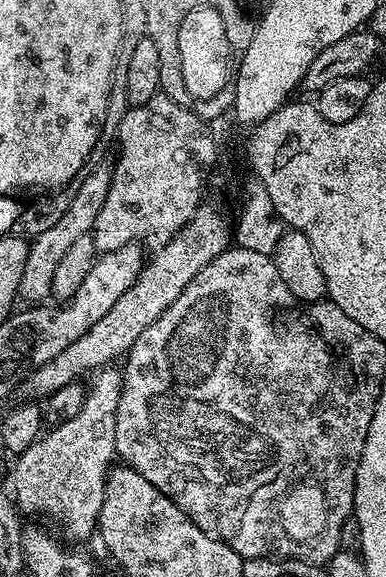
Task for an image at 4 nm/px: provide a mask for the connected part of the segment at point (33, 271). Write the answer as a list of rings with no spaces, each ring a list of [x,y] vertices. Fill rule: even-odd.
[[[109,163],[102,164],[99,168],[92,168],[77,181],[76,198],[72,198],[72,203],[69,204],[68,211],[60,218],[60,222],[56,222],[52,230],[44,230],[44,234],[35,236],[29,241],[24,274],[20,274],[20,286],[18,287],[18,296],[26,299],[27,305],[38,306],[51,299],[52,277],[56,274],[56,265],[64,258],[64,253],[76,243],[76,238],[84,238],[94,231],[96,214],[100,214],[100,209],[103,208],[108,198],[112,168]]]

